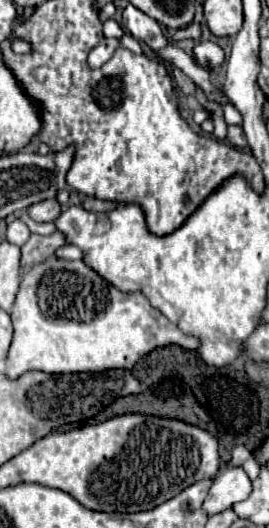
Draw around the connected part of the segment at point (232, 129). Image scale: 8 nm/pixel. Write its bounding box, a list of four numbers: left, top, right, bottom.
[226,125,246,149]

